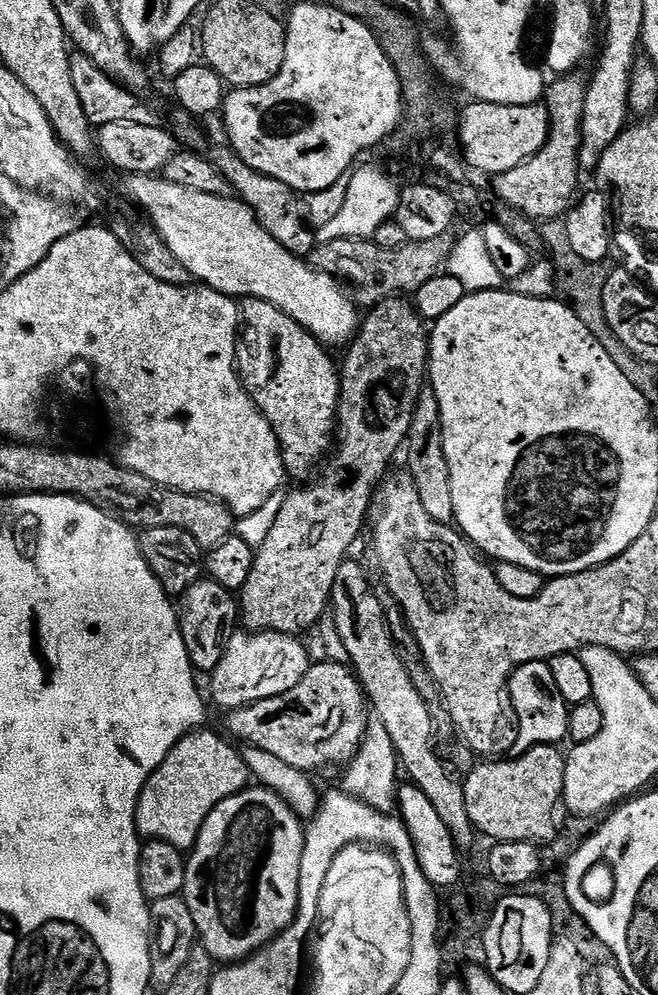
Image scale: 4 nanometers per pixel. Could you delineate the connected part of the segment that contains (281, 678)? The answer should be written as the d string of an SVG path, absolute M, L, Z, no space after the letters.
M237 631L228 639L228 647L224 650L222 662L210 674L212 680L212 700L223 710L242 708L250 704L256 704L260 700L269 700L275 696L281 696L283 692L289 692L308 673L310 659L308 652L299 644L297 637L282 632L254 632Z

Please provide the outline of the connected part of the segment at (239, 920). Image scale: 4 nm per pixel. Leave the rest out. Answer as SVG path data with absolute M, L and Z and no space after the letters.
M267 786L245 788L244 791L222 801L206 818L200 836L196 840L196 847L191 849L190 855L187 857L188 869L186 870L186 882L182 895L186 906L190 906L190 914L194 914L194 926L196 927L199 947L206 949L213 961L224 966L231 966L241 960L246 960L248 957L256 955L260 949L267 948L280 933L290 927L293 920L297 919L296 907L300 904L300 875L302 875L300 863L302 862L302 854L306 850L306 844L304 844L306 828L305 825L303 828L300 824L303 824L301 817L297 816L295 810L277 792L272 791Z

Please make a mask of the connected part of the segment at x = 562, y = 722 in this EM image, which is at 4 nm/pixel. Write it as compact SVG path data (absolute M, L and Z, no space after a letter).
M542 660L526 662L522 667L515 668L511 676L508 677L508 686L506 689L506 700L512 704L512 712L516 715L516 724L520 729L516 732L516 756L525 756L531 748L537 748L543 744L549 743L548 736L568 736L568 713L570 705L562 698L562 693L558 691L558 685L554 682L554 674L550 674L550 666Z

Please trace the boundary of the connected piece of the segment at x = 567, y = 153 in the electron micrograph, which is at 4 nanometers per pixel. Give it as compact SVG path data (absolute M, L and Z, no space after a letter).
M564 74L556 78L553 84L551 81L545 87L542 103L550 118L550 130L542 150L538 150L538 154L534 154L526 162L514 166L514 170L506 170L501 176L495 177L494 184L496 184L496 196L500 199L499 203L521 217L529 216L532 220L540 220L539 222L559 220L577 199L576 187L580 184L580 172L582 173L580 142L586 106L586 84L578 77L579 75L576 74Z

